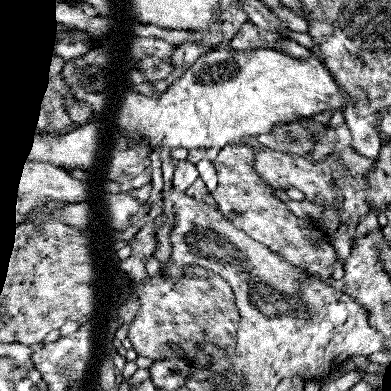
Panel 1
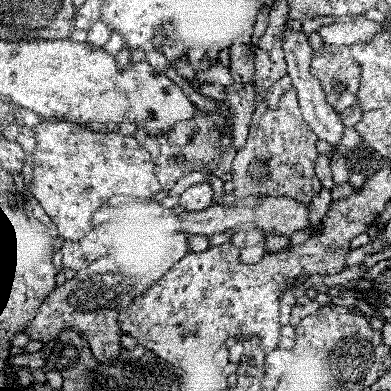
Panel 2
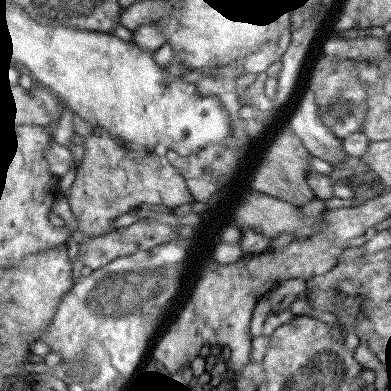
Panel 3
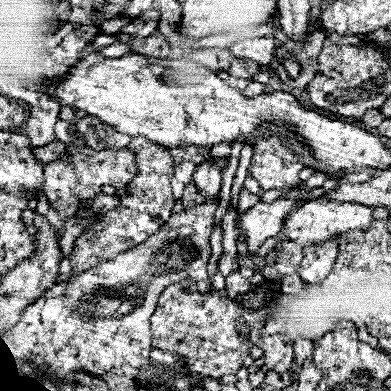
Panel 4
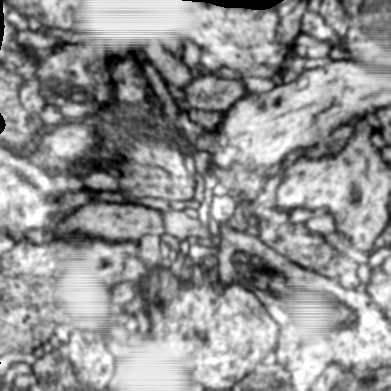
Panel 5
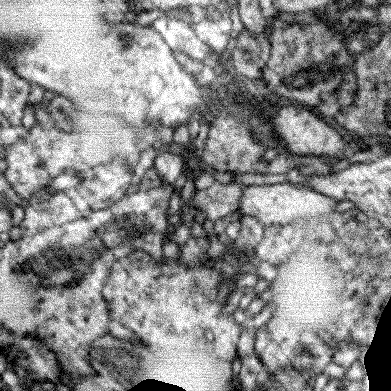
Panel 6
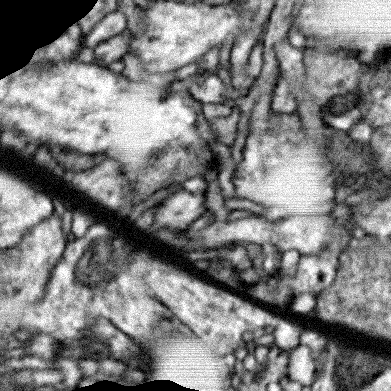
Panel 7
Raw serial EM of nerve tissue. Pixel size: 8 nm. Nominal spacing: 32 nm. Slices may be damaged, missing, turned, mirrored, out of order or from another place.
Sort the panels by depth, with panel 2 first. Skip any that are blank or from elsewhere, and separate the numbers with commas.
2, 3, 7, 5, 6, 4, 1

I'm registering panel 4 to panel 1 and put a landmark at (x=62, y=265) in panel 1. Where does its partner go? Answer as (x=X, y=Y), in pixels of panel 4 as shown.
(x=374, y=271)

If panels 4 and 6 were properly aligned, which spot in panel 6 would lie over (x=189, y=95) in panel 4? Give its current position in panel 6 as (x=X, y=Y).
(x=149, y=66)

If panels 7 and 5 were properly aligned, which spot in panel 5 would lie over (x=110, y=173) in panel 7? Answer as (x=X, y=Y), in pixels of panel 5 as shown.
(x=295, y=171)

